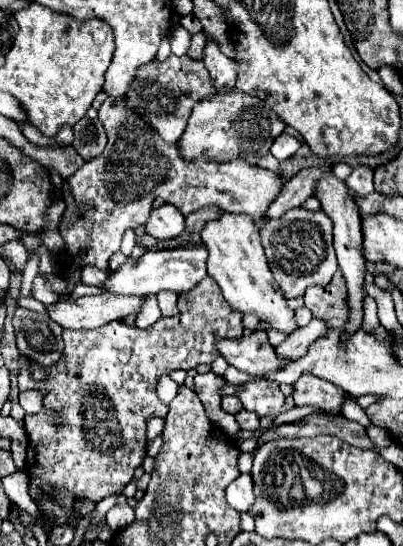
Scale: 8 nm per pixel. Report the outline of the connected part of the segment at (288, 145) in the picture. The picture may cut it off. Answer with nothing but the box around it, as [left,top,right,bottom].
[270,132,300,162]

